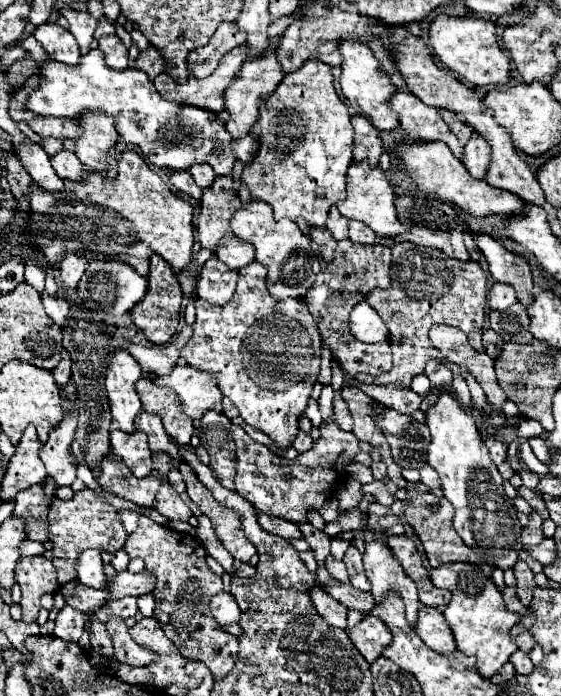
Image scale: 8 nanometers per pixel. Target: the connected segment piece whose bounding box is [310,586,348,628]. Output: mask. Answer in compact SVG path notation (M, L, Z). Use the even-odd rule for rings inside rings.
M314 586L310 590L312 602L316 606L316 610L320 612L320 616L324 616L326 622L330 622L336 628L346 628L346 614L348 608L342 608L342 604L338 604L338 600L334 600L326 590Z

